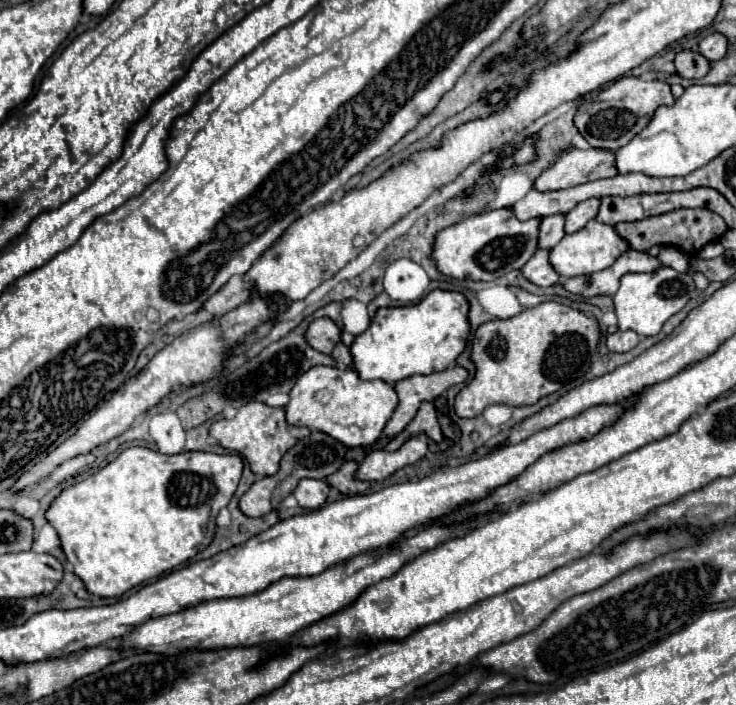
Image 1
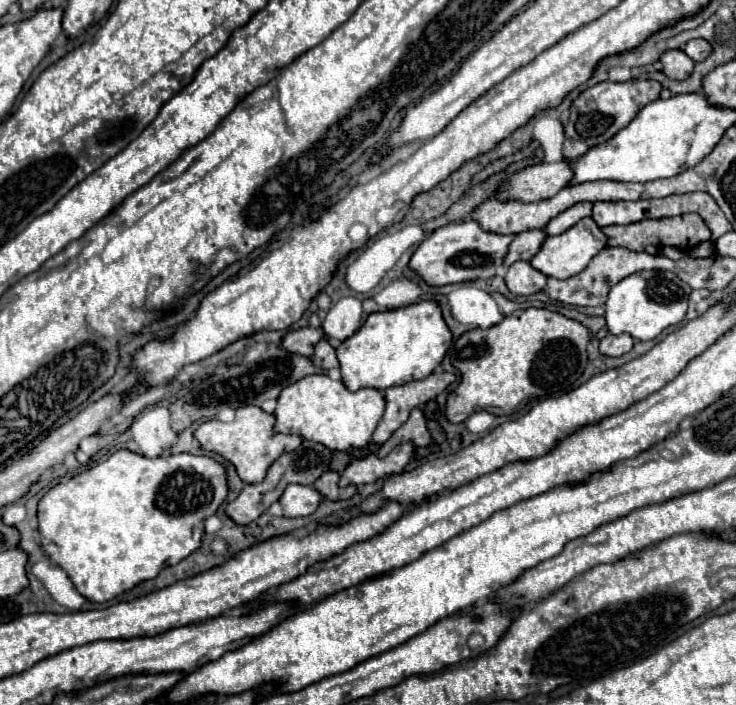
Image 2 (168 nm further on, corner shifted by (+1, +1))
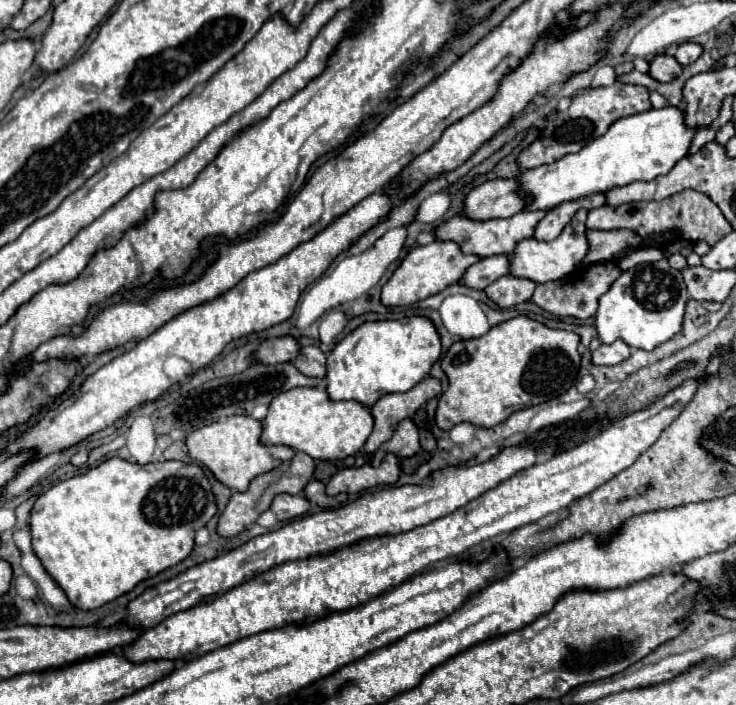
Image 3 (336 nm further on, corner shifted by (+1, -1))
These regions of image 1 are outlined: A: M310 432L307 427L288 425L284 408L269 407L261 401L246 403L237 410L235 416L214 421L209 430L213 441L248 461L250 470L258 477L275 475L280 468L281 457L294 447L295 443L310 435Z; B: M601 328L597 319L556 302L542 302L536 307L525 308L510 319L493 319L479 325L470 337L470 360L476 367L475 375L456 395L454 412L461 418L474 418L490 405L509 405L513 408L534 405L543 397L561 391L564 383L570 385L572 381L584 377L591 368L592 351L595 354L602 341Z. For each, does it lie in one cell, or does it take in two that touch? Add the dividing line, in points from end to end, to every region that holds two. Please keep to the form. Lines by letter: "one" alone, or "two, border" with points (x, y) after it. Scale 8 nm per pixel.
A: one
B: one

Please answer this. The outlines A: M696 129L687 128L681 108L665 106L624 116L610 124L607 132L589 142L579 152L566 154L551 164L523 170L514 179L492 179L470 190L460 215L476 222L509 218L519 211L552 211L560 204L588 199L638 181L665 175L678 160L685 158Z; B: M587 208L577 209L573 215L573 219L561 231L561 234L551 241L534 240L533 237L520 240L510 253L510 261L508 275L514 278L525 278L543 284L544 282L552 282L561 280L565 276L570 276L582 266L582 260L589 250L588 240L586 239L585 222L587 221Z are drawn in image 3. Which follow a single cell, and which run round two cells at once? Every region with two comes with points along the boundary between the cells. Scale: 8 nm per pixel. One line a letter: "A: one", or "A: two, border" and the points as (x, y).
A: two, border (513, 179), (517, 183), (516, 194), (522, 201), (522, 210)
B: one

